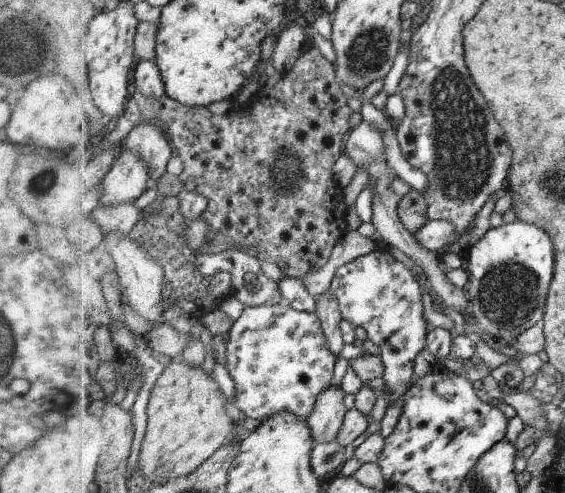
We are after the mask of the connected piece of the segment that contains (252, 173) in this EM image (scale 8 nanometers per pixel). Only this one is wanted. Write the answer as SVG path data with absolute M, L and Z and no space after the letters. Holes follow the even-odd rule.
M310 44L307 52L301 57L301 60L297 63L297 66L289 73L286 74L281 81L279 81L275 85L275 90L269 94L269 96L265 96L263 98L263 94L261 94L261 98L259 98L259 102L255 102L253 106L249 106L247 110L242 110L238 109L236 107L233 107L229 113L227 113L224 116L219 116L217 114L213 114L211 110L209 110L208 107L189 107L186 104L183 104L182 102L179 102L177 99L174 99L173 97L170 97L168 94L163 95L160 99L157 99L155 97L146 97L141 91L137 91L133 96L132 99L129 101L127 110L123 116L117 119L115 122L116 126L116 131L114 134L114 139L112 141L112 144L120 144L124 140L128 138L128 136L131 133L131 130L134 128L137 128L138 125L142 123L143 120L148 119L149 121L155 122L156 125L161 125L163 128L166 128L167 133L169 134L169 139L173 141L173 144L178 148L179 150L179 156L183 160L185 164L185 169L183 173L179 176L180 180L184 182L184 188L187 191L191 192L196 192L199 194L207 194L209 196L209 200L213 200L213 204L217 204L217 208L213 208L213 210L206 210L202 216L204 219L213 227L214 232L216 235L210 240L210 245L208 248L208 251L210 252L211 255L216 255L217 253L222 253L223 251L230 251L231 249L237 249L233 248L235 244L239 244L241 247L244 247L244 250L246 253L251 253L253 256L259 257L263 262L271 261L272 263L276 263L280 268L283 276L287 277L301 277L304 279L306 276L309 276L311 273L317 273L320 271L324 266L325 263L330 259L330 254L331 251L333 250L333 247L335 244L337 244L337 240L341 238L341 234L345 232L345 228L347 226L331 226L329 222L331 220L337 220L337 222L341 222L343 220L343 214L345 214L345 206L343 204L339 204L341 200L343 200L343 189L339 190L337 188L337 183L336 180L333 178L333 173L332 173L332 166L335 164L335 161L339 158L339 154L341 154L341 142L343 142L343 136L347 134L347 130L349 130L349 116L351 116L351 108L349 105L347 105L348 101L348 96L347 96L347 91L342 87L342 85L339 83L339 80L336 78L336 69L335 69L335 64L332 63L331 61L328 61L325 59L325 54L323 54L323 50L319 48L318 45ZM215 196L221 196L221 202L215 202Z

